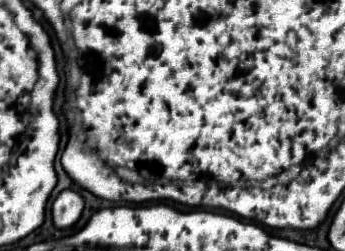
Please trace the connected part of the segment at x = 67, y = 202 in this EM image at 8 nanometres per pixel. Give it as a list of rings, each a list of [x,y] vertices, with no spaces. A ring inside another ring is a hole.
[[[63,190],[51,206],[51,216],[55,228],[63,230],[73,226],[83,212],[83,198],[73,190]]]

